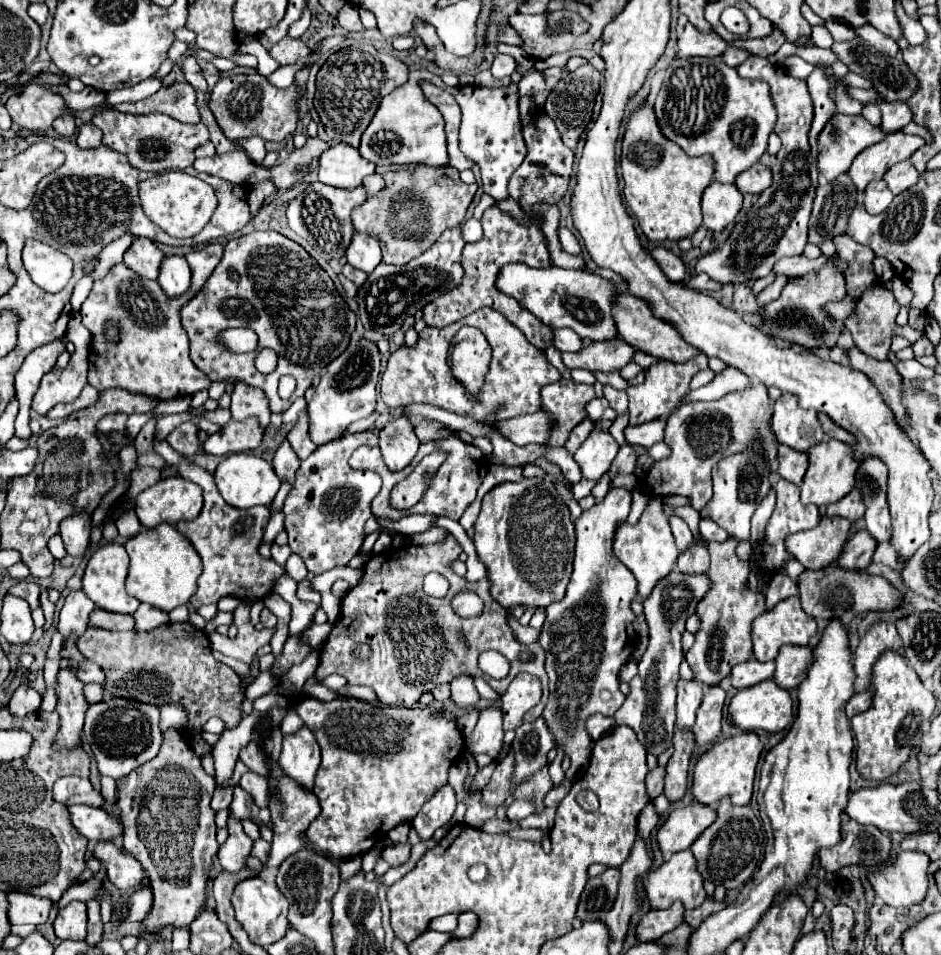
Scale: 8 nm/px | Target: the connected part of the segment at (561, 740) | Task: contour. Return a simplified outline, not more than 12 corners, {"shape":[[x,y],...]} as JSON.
{"shape":[[626,488],[582,512],[564,600],[538,644],[542,718],[588,768],[586,720],[626,696],[636,578],[614,556]]}

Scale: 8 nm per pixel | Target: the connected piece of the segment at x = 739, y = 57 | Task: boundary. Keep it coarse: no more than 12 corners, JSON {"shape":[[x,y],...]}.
{"shape":[[728,48],[722,54],[722,60],[736,68],[750,52],[744,52],[744,48]]}

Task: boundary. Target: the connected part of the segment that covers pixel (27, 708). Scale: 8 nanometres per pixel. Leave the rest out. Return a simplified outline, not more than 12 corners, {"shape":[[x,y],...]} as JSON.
{"shape":[[20,684],[8,710],[26,716],[40,708],[42,696],[30,684]]}

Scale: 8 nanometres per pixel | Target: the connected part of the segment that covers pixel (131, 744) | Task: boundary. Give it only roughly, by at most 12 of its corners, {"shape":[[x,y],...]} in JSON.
{"shape":[[138,700],[88,706],[100,774],[122,780],[158,754],[160,712]]}

